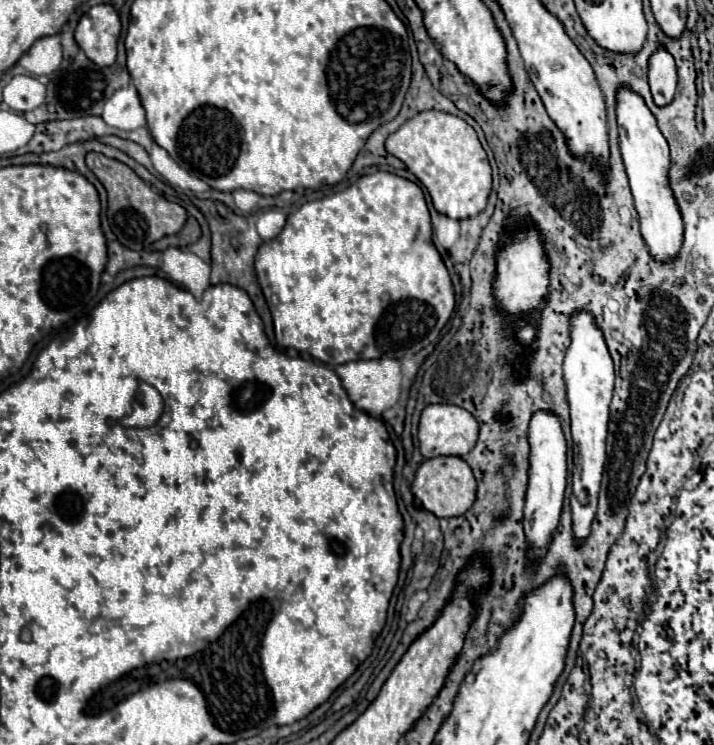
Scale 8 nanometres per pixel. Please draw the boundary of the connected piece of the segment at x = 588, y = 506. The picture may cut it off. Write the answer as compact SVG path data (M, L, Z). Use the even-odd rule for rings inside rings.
M585 311L571 317L571 345L565 355L563 375L567 385L567 399L571 407L571 435L573 435L573 493L569 499L573 537L577 543L587 539L597 511L597 495L605 465L605 437L609 423L609 403L613 397L613 361L605 339L597 329L593 317Z

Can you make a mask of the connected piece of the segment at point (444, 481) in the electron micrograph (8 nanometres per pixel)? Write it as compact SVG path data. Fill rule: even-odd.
M435 457L435 459L423 461L423 465L417 469L415 481L411 485L413 495L435 517L463 515L475 501L475 489L477 489L477 483L471 473L471 467L461 457Z

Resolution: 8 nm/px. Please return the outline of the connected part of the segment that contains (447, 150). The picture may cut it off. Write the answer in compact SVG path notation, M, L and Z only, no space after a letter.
M423 111L391 133L385 147L427 187L439 213L451 219L469 219L485 209L491 191L491 167L475 129L463 119L443 111Z

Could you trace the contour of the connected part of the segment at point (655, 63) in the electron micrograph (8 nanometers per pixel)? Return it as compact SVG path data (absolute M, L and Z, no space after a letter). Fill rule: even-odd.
M657 49L649 59L649 85L657 107L665 107L673 101L677 71L673 57L665 49Z

